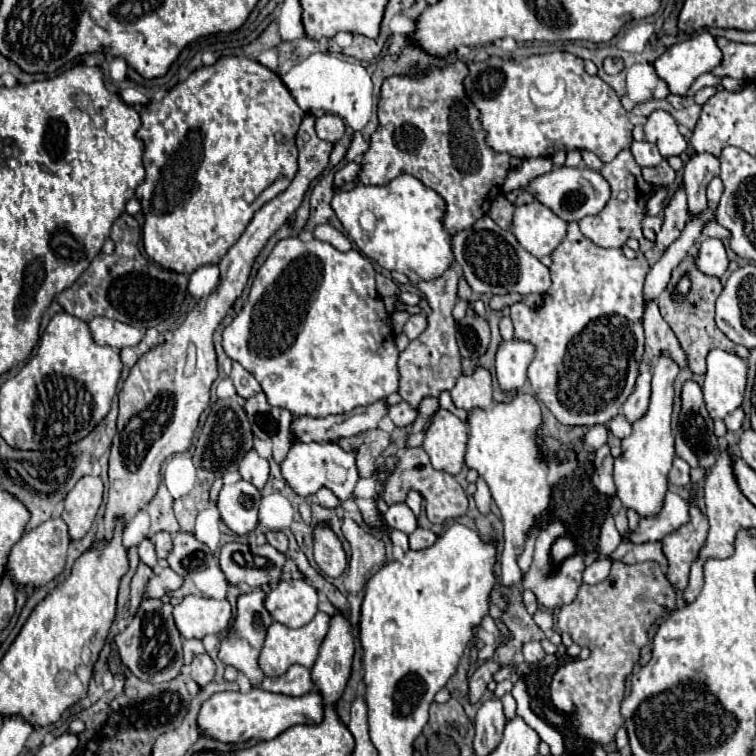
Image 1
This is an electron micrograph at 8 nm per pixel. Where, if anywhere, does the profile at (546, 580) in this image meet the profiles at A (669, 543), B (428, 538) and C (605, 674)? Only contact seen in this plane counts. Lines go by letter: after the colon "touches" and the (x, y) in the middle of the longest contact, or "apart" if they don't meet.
A: apart
B: apart
C: touches (574, 597)

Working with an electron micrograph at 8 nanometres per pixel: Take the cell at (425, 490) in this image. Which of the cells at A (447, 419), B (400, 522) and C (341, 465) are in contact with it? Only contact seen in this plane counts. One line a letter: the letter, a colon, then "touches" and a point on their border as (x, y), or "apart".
A: touches (432, 463)
B: touches (397, 503)
C: apart

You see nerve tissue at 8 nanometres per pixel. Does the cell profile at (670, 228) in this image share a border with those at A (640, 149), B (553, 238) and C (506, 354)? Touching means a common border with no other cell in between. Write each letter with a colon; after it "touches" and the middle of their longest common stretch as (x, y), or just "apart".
A: apart
B: apart
C: apart

